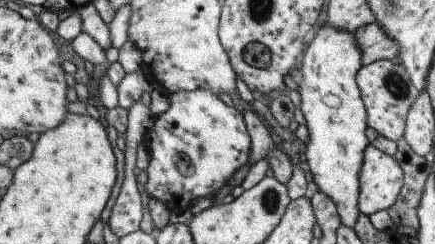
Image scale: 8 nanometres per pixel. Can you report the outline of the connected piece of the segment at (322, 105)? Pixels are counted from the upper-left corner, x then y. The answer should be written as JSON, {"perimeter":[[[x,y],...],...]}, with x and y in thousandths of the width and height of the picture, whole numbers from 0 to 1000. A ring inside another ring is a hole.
{"perimeter":[[[747,98],[733,127],[717,139],[708,189],[694,225],[687,283],[697,303],[692,361],[690,447],[703,488],[710,537],[710,582],[703,586],[703,635],[715,697],[717,734],[731,758],[733,783],[749,791],[770,832],[784,918],[814,934],[828,865],[823,852],[825,807],[825,697],[834,652],[834,615],[848,594],[839,557],[841,447],[828,385],[818,307],[832,266],[832,201],[814,131],[772,115]]]}

